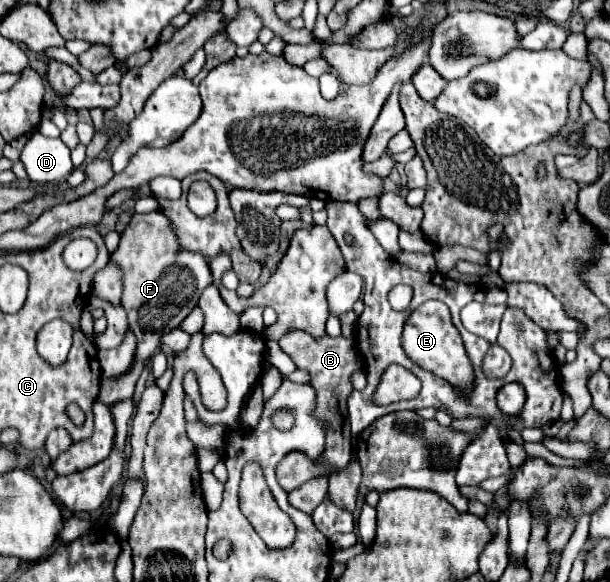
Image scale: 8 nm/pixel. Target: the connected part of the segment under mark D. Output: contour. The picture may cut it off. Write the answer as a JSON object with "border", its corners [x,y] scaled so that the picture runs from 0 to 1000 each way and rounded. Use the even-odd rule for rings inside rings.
{"border":[[[56,229],[36,253],[33,277],[52,314],[79,318],[105,311],[118,294],[115,256],[102,239],[82,239],[69,229]]]}

